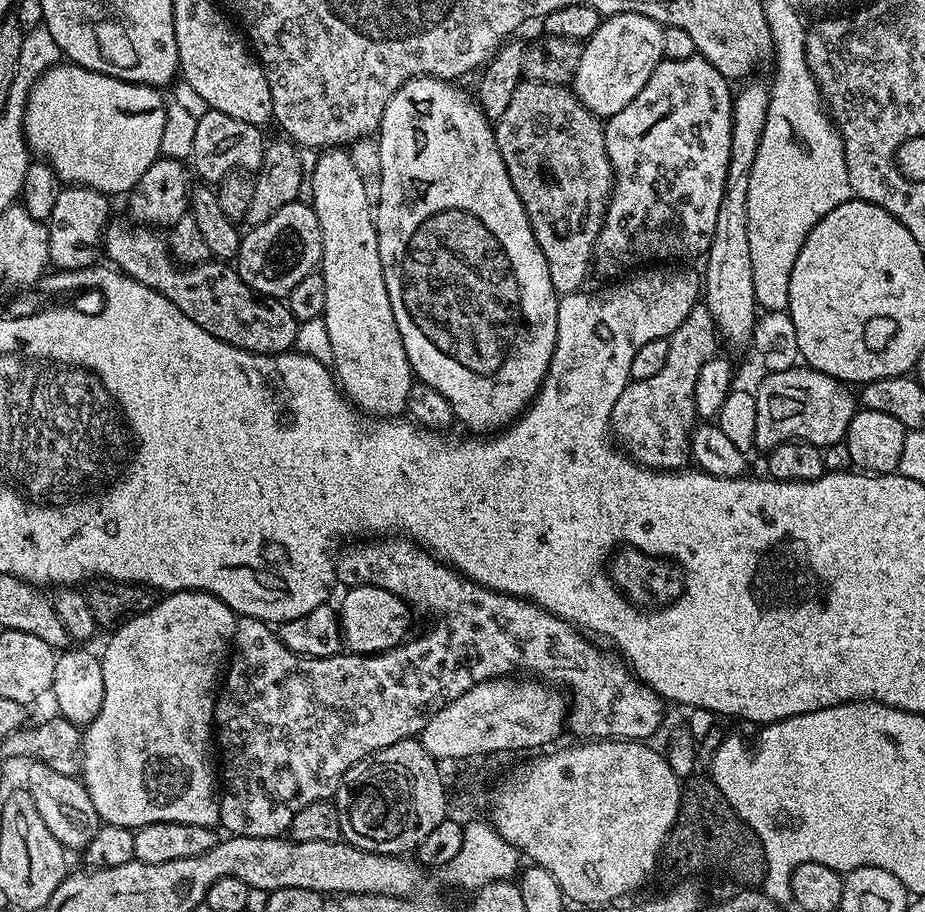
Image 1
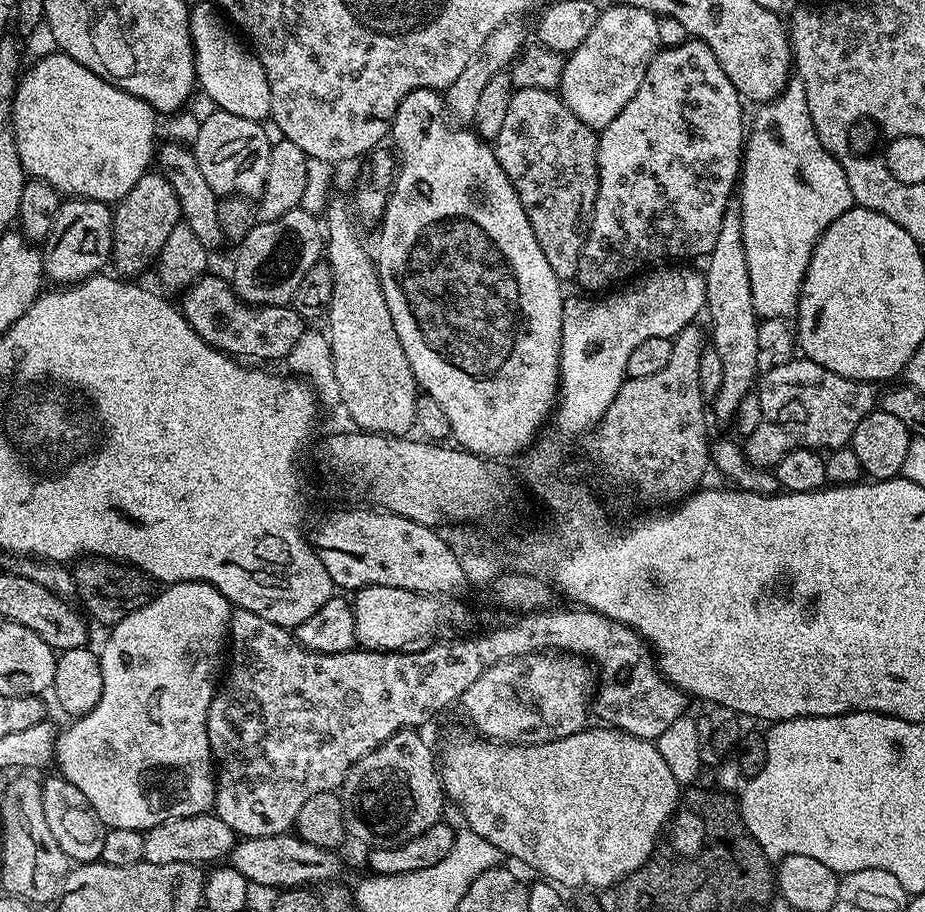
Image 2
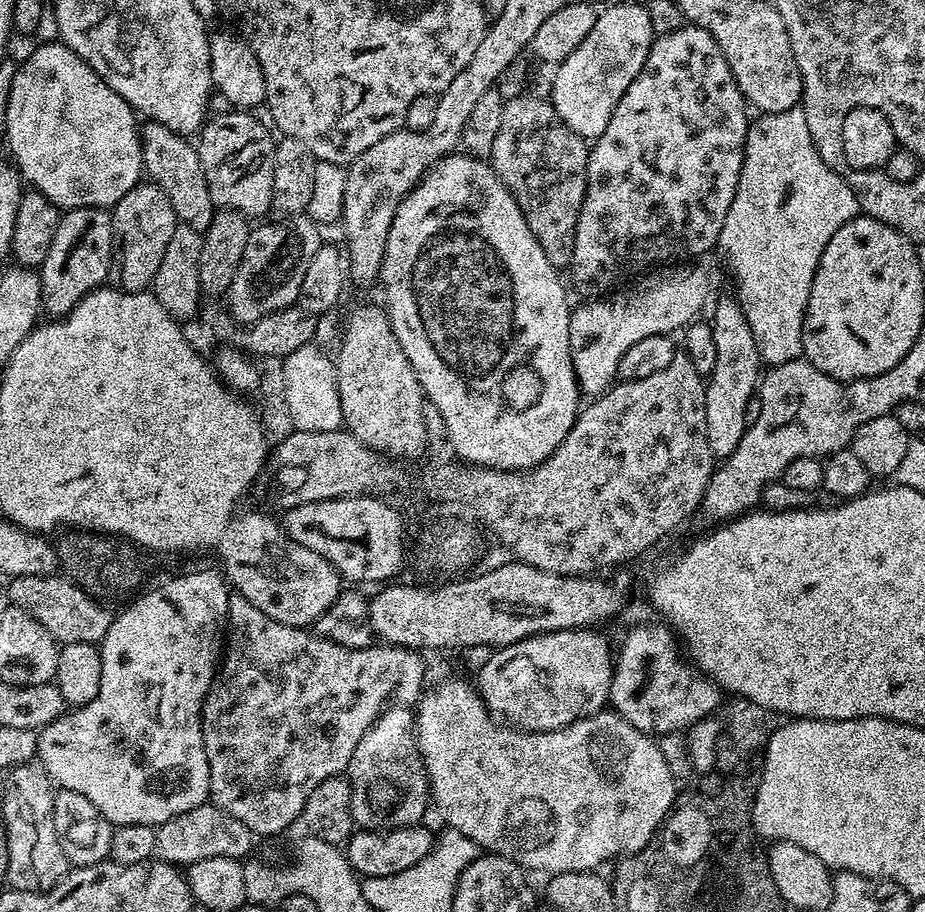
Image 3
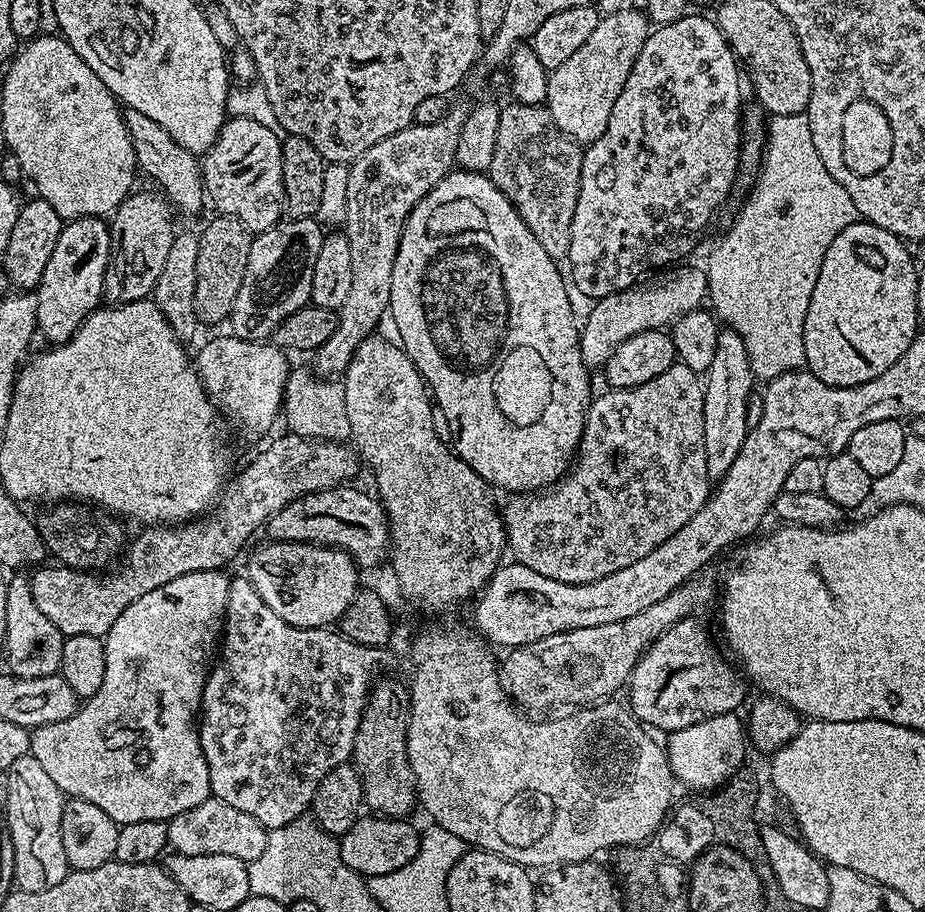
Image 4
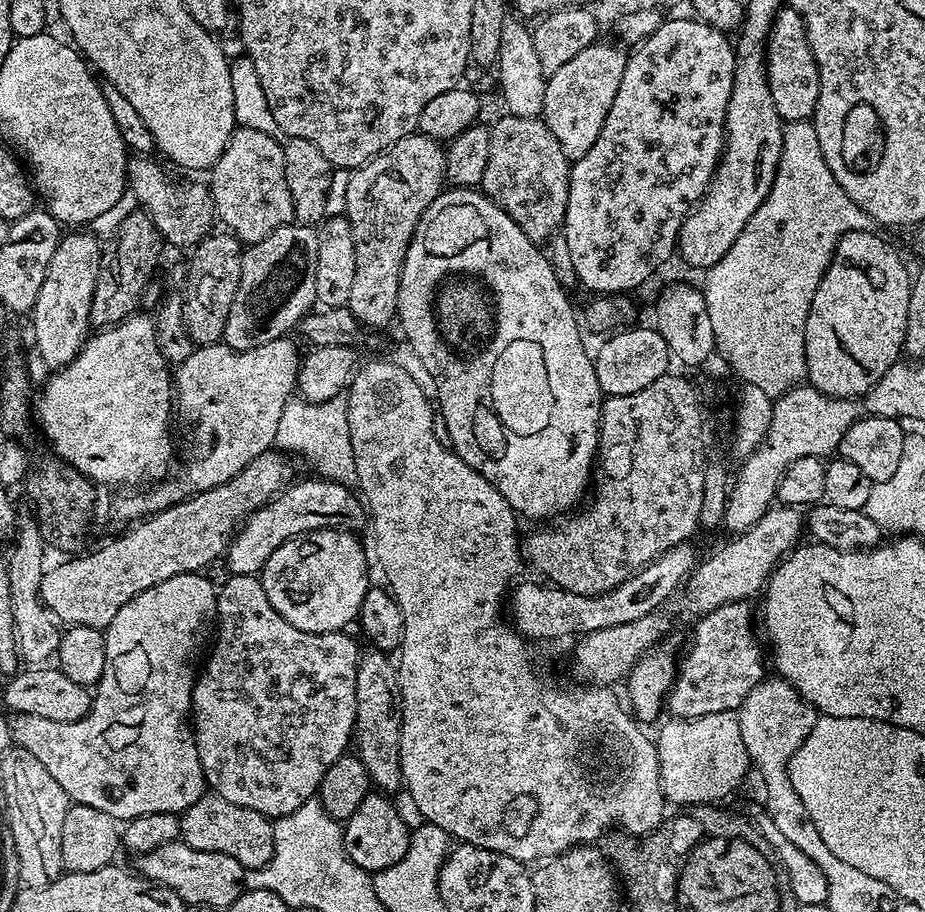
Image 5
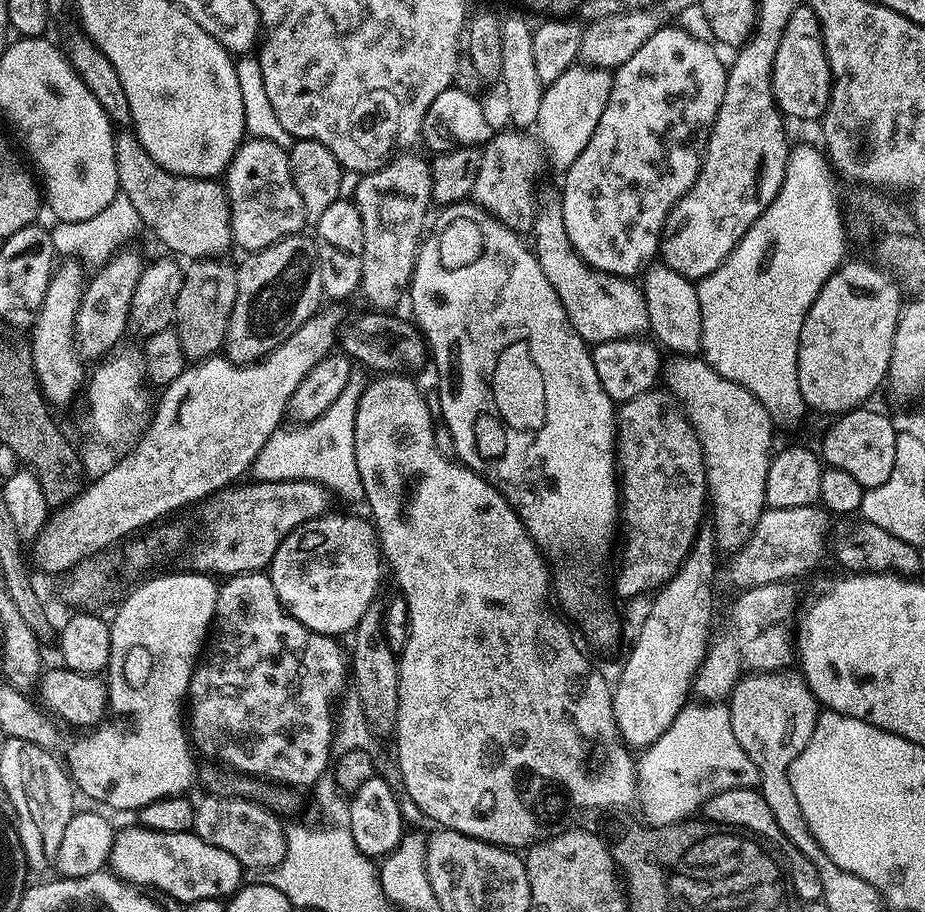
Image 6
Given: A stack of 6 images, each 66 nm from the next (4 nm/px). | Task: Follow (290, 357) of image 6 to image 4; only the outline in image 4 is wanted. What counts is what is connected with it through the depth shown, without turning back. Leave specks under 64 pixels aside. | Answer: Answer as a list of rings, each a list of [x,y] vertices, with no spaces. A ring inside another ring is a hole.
[[[231,334],[216,336],[194,352],[194,367],[202,382],[208,399],[225,421],[233,420],[250,435],[264,432],[276,416],[281,415],[284,402],[284,387],[288,381],[290,363],[285,349],[271,342],[243,340]]]

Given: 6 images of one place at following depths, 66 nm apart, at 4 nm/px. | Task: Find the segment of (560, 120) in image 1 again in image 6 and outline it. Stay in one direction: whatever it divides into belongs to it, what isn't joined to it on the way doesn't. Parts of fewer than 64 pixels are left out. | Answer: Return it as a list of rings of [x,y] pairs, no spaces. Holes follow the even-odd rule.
[[[528,130],[497,131],[483,145],[478,166],[478,178],[474,178],[471,199],[502,222],[510,230],[521,234],[531,233],[536,217],[536,179],[546,169],[544,147]]]

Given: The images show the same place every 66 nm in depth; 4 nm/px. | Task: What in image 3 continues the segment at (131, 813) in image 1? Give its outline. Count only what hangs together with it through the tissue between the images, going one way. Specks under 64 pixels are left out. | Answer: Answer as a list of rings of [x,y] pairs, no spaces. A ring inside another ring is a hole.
[[[204,568],[201,572],[188,572],[185,576],[176,576],[173,580],[168,580],[165,584],[150,589],[145,596],[137,595],[131,601],[133,604],[121,616],[119,613],[113,619],[110,630],[106,630],[103,640],[98,645],[102,658],[102,686],[98,686],[96,697],[90,702],[65,711],[64,715],[58,717],[54,722],[39,729],[36,737],[36,754],[39,767],[47,772],[48,779],[61,789],[82,794],[113,826],[122,824],[159,826],[162,822],[166,822],[178,814],[186,814],[186,810],[194,810],[199,804],[203,804],[209,799],[210,766],[206,762],[206,750],[202,742],[200,715],[204,709],[206,694],[210,690],[212,681],[216,679],[218,665],[224,651],[230,595],[230,585],[227,579],[217,569],[216,572],[212,568]]]

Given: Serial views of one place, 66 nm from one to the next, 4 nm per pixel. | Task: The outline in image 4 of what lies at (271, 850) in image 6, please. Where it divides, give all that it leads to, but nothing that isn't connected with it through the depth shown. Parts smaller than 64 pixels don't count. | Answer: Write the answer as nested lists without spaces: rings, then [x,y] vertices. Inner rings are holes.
[[[215,798],[204,800],[198,806],[173,816],[167,821],[167,826],[168,848],[177,856],[230,854],[230,858],[238,858],[246,865],[266,850],[269,834],[269,829],[263,828],[258,818],[250,818],[250,814],[242,814],[242,810],[234,810],[234,806],[226,806],[226,802]]]

